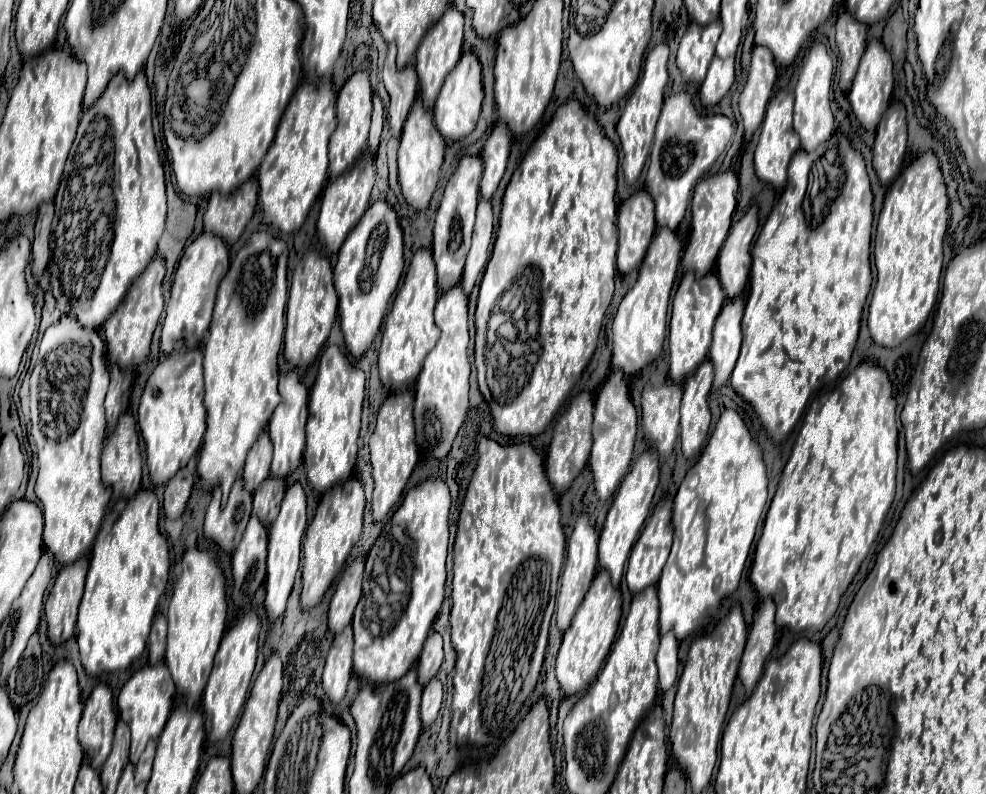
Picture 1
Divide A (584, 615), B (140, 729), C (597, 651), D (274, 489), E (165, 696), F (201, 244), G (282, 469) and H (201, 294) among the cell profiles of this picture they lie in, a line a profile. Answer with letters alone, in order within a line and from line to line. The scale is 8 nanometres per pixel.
A C
B E
D
F H
G

